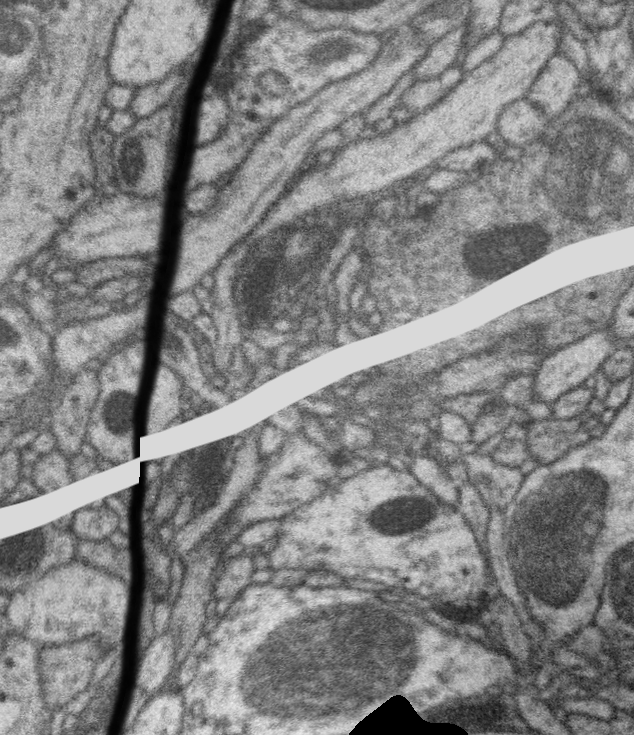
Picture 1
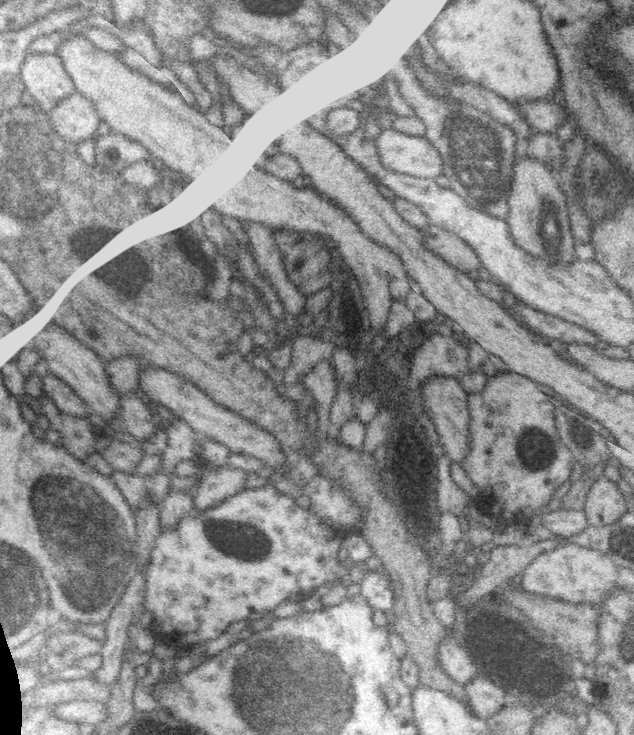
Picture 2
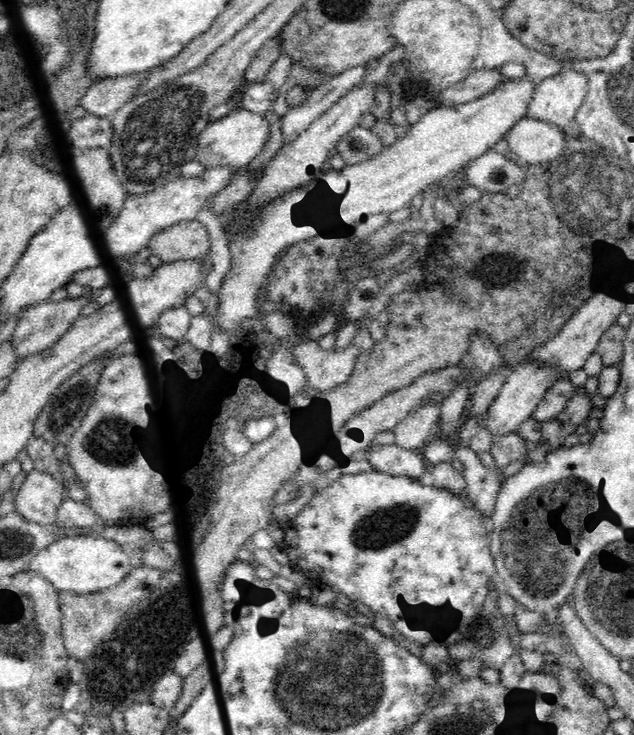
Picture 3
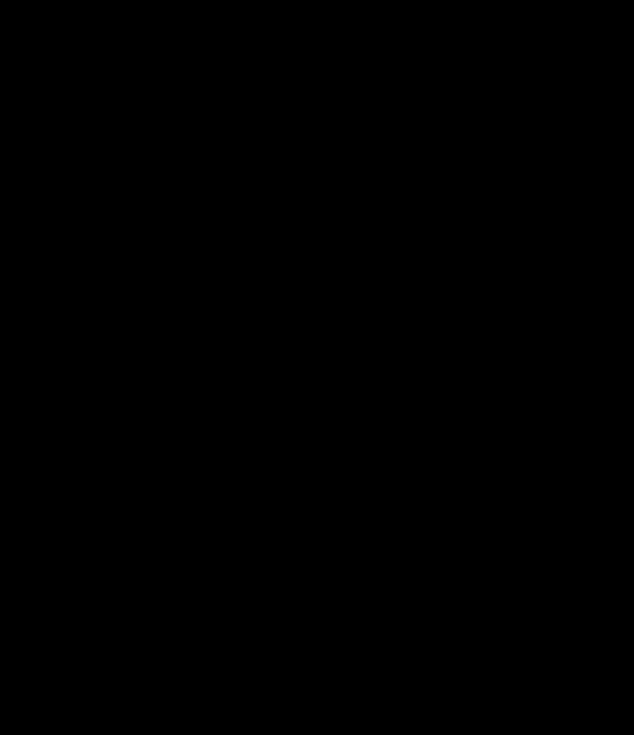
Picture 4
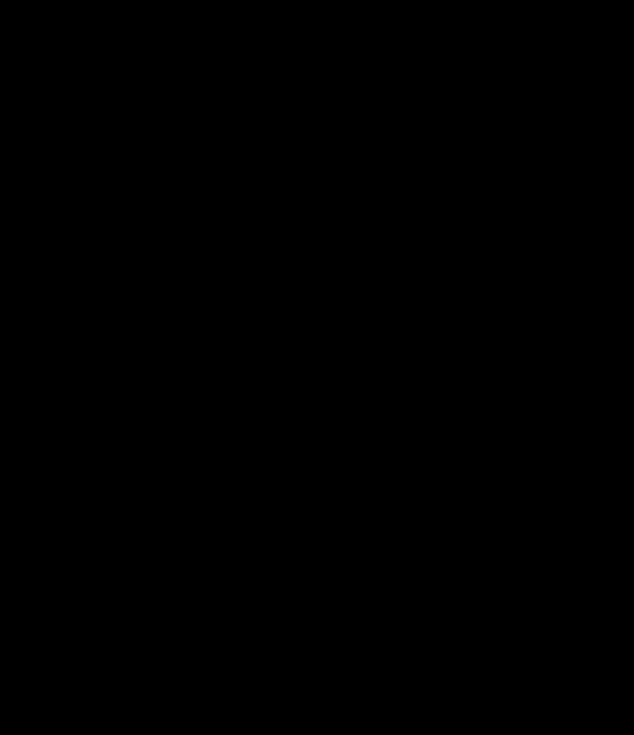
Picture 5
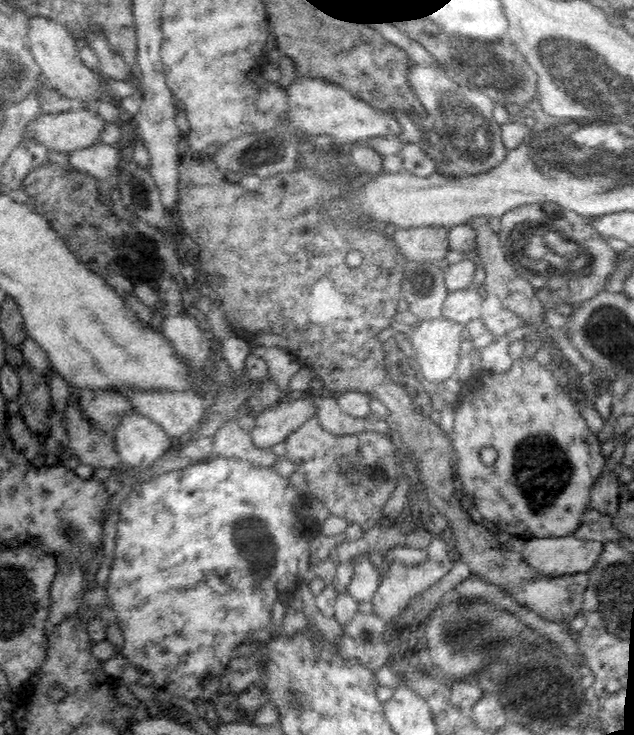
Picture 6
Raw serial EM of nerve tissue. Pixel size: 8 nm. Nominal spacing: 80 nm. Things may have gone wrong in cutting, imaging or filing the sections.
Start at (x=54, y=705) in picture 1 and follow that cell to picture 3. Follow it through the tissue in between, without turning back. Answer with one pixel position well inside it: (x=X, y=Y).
(x=88, y=619)

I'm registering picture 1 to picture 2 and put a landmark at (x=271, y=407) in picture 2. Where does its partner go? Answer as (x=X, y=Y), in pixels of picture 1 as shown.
(x=360, y=395)

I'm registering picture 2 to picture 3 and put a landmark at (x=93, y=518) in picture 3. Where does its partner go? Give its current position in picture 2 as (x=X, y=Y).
(x=557, y=525)

